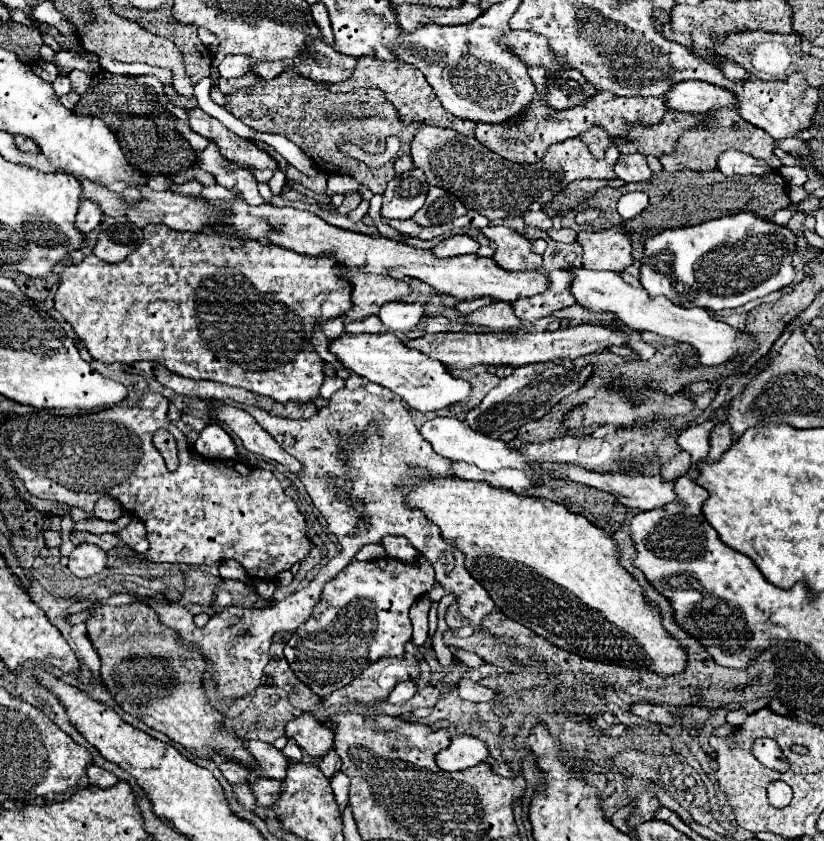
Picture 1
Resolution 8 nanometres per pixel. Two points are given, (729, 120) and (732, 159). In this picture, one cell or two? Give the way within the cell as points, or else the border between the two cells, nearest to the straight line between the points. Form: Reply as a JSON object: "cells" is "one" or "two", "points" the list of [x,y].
{"cells":"two","points":[[716,169],[719,156],[730,149],[740,150],[745,152],[745,154],[753,156],[753,158],[764,160],[769,166],[772,166],[772,169]]}

